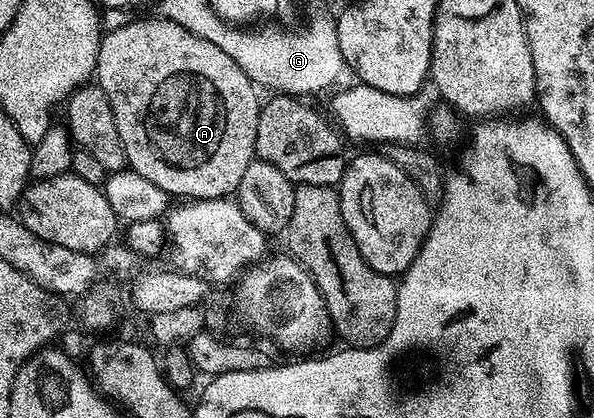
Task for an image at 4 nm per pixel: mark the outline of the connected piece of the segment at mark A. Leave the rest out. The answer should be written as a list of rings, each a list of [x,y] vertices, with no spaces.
[[[152,16],[146,22],[129,22],[126,26],[117,26],[113,31],[106,33],[101,39],[101,47],[97,49],[97,69],[95,71],[96,85],[101,87],[110,101],[111,112],[114,113],[115,128],[118,132],[118,140],[125,150],[125,160],[128,169],[145,180],[150,180],[159,186],[168,195],[189,200],[196,199],[217,199],[234,195],[243,177],[243,172],[247,166],[255,159],[255,136],[257,135],[257,121],[261,115],[262,103],[257,102],[258,87],[223,52],[223,48],[215,48],[215,44],[210,44],[208,40],[203,40],[203,36],[195,36],[187,32],[179,24],[175,24],[170,18]]]

